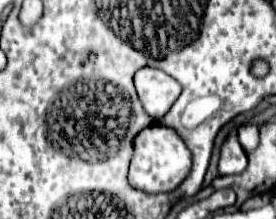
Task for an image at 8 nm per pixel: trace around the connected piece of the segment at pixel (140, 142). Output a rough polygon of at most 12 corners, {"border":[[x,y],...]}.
{"border":[[174,128],[134,138],[128,180],[150,194],[176,190],[192,152]]}

